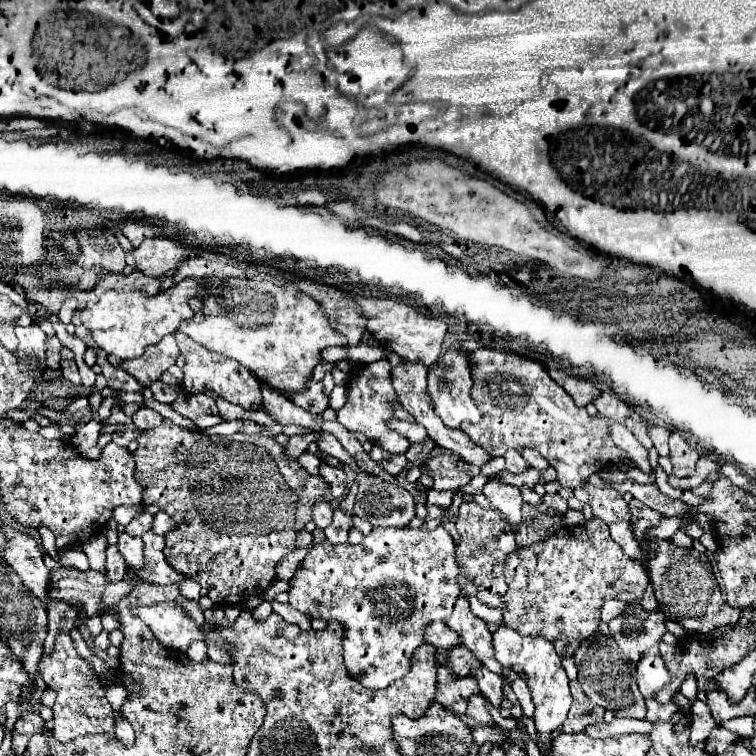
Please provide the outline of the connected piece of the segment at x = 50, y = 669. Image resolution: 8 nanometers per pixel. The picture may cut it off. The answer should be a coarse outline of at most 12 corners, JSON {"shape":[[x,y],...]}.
{"shape":[[58,632],[40,658],[58,694],[52,734],[112,734],[116,714],[96,670]]}

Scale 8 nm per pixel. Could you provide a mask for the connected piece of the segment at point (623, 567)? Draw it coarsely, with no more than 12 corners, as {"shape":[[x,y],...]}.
{"shape":[[600,518],[506,556],[504,626],[570,656],[650,584]]}

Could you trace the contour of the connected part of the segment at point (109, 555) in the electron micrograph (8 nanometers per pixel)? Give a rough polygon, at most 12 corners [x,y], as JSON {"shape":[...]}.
{"shape":[[118,548],[106,550],[108,582],[120,582],[128,566]]}

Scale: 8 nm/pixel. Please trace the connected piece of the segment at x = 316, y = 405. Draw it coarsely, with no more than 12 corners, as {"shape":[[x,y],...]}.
{"shape":[[310,380],[288,400],[312,412],[318,420],[328,408],[322,382]]}

